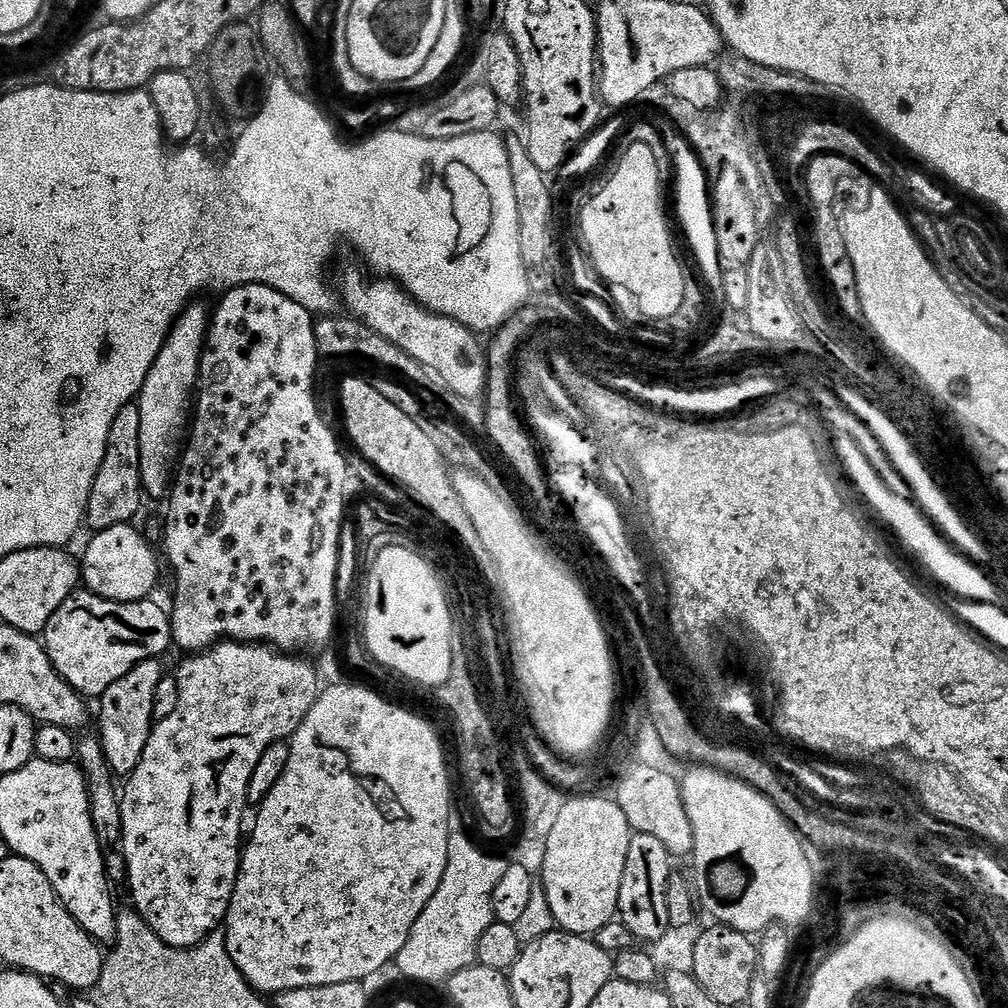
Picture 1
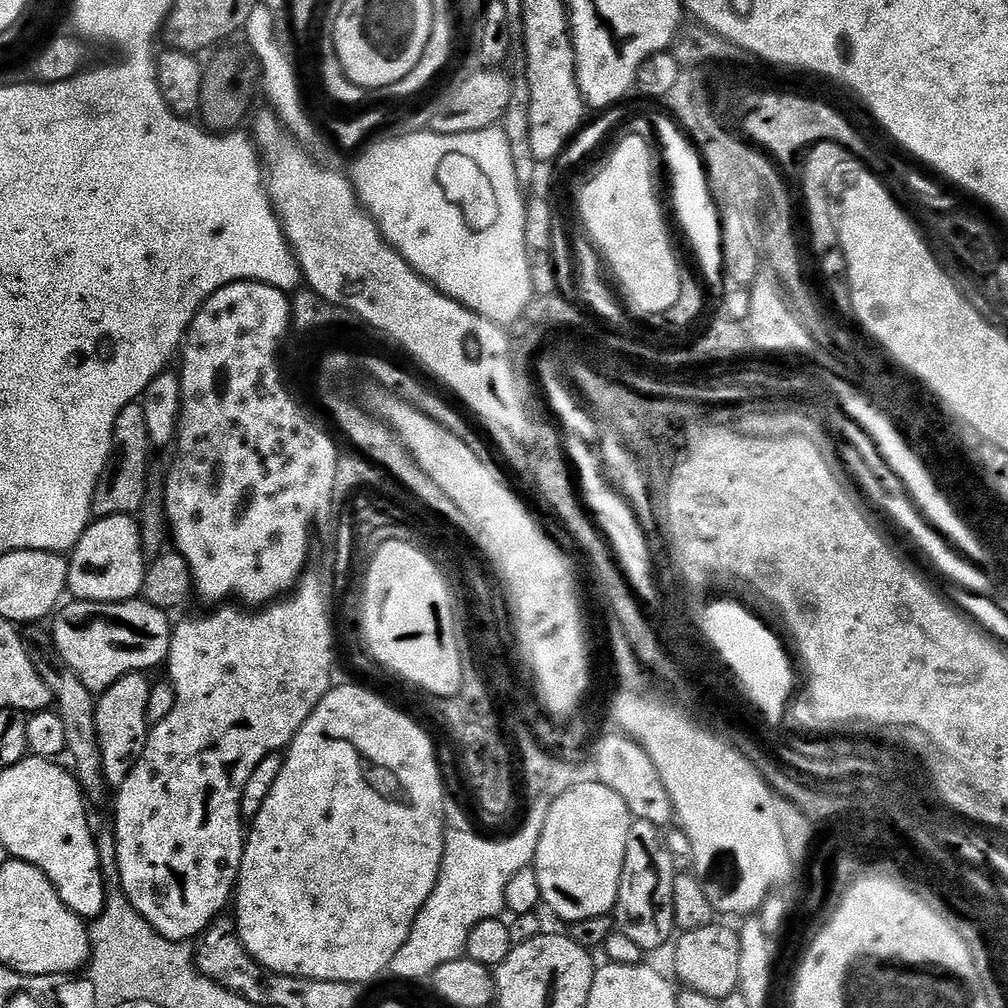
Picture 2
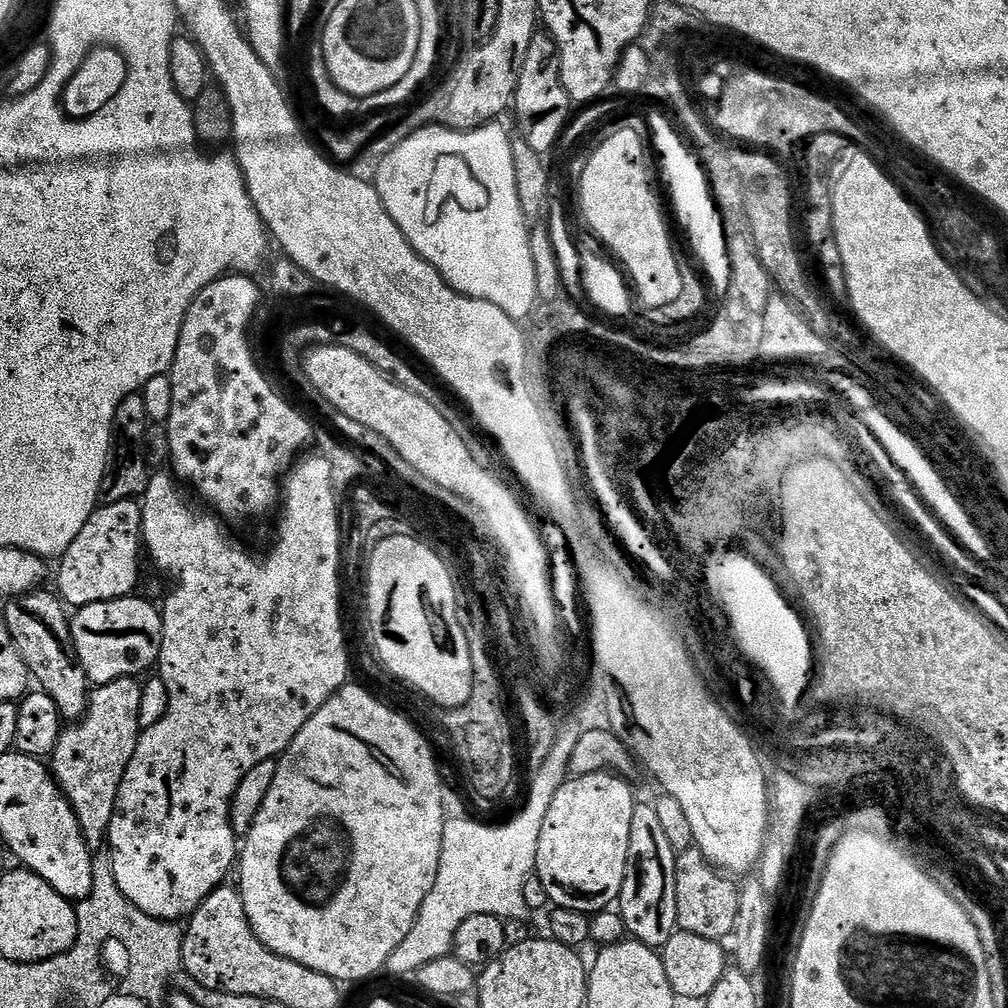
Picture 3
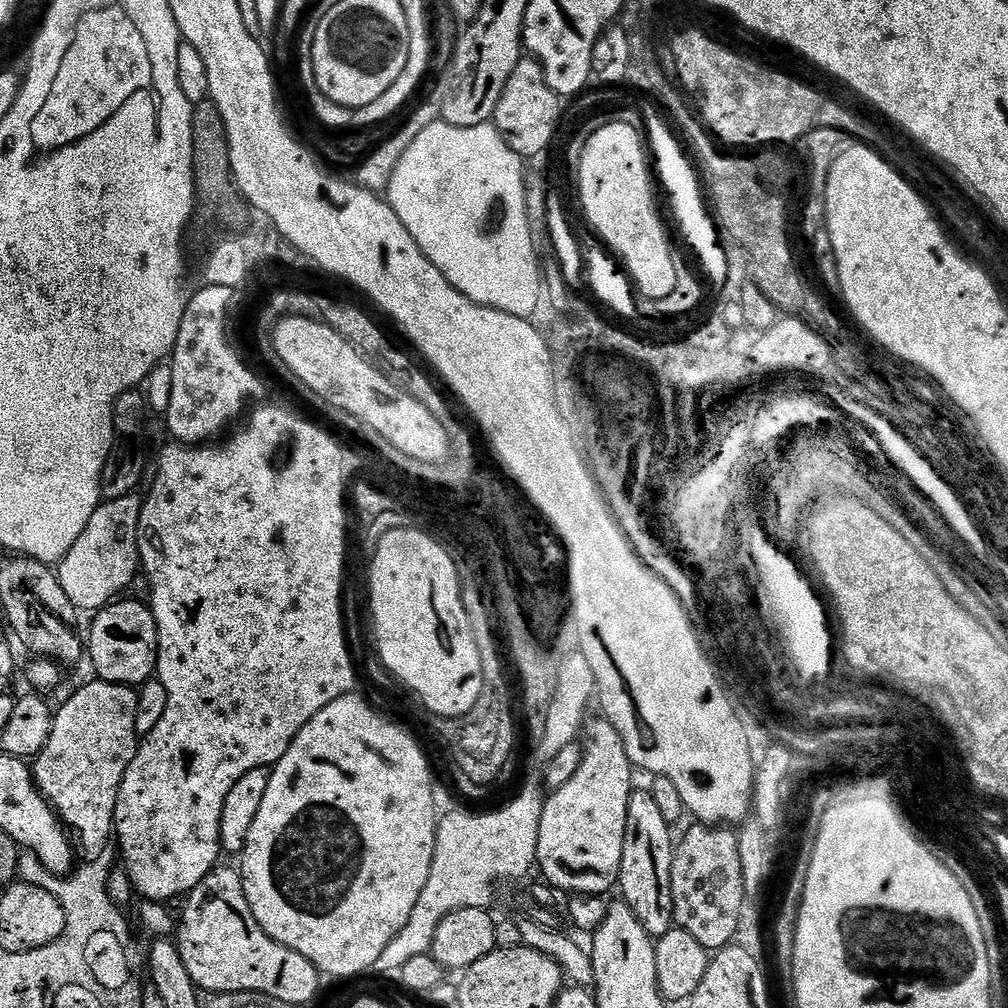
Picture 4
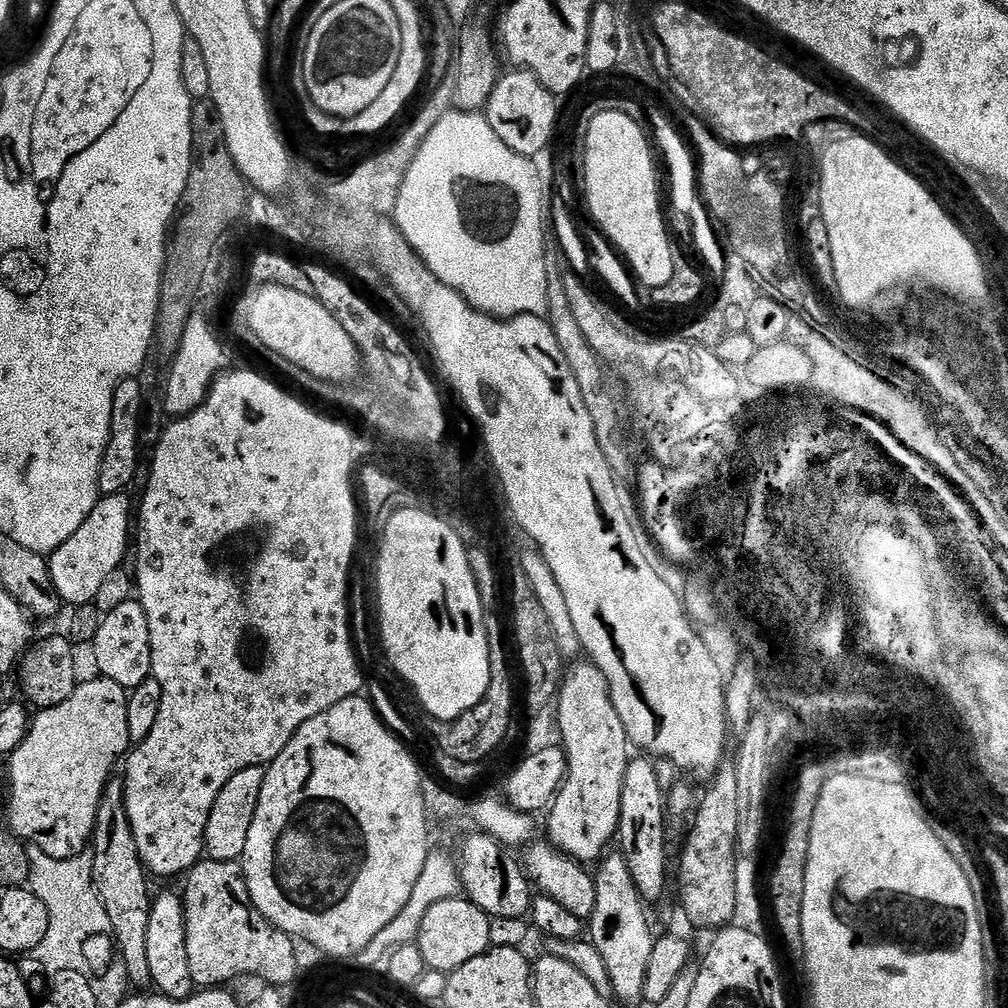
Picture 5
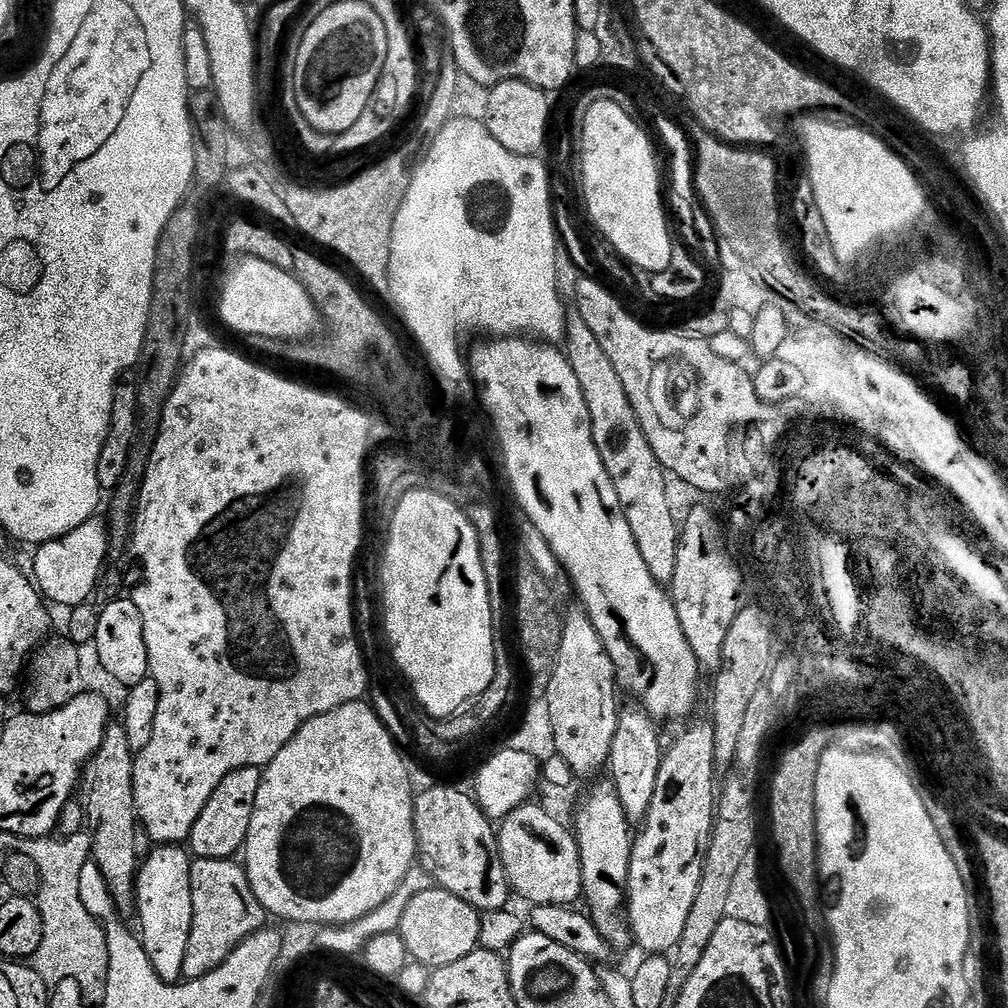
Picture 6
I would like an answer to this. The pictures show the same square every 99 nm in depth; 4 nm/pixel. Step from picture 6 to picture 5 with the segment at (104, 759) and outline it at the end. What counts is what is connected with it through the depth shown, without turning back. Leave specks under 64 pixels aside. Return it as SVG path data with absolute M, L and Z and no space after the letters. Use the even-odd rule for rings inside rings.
M123 779L109 780L102 794L90 851L96 893L100 896L102 906L106 906L106 918L110 918L112 938L116 941L119 959L128 974L129 985L136 990L151 989L150 962L146 958L146 926L150 926L150 910L154 896L153 893L148 893L150 876L138 854L138 846L130 830Z

